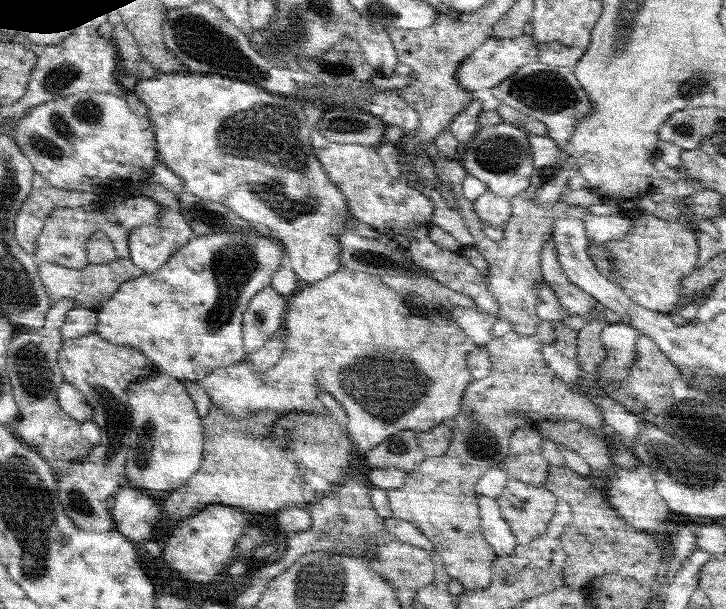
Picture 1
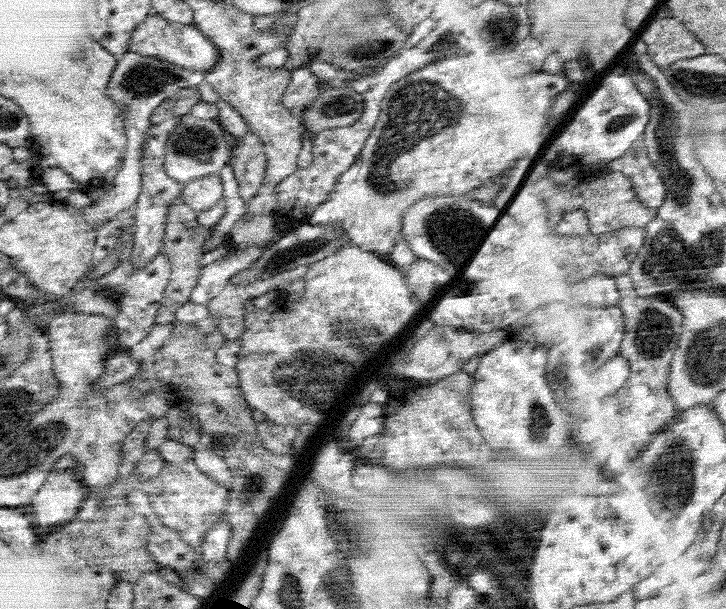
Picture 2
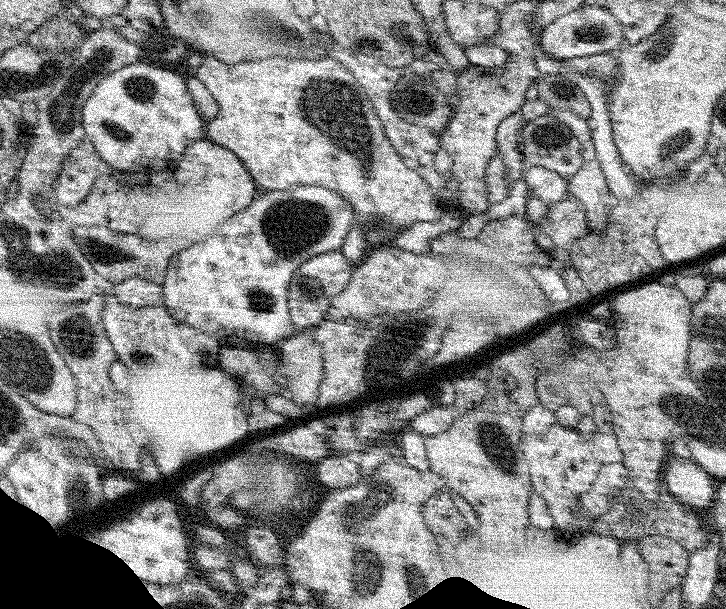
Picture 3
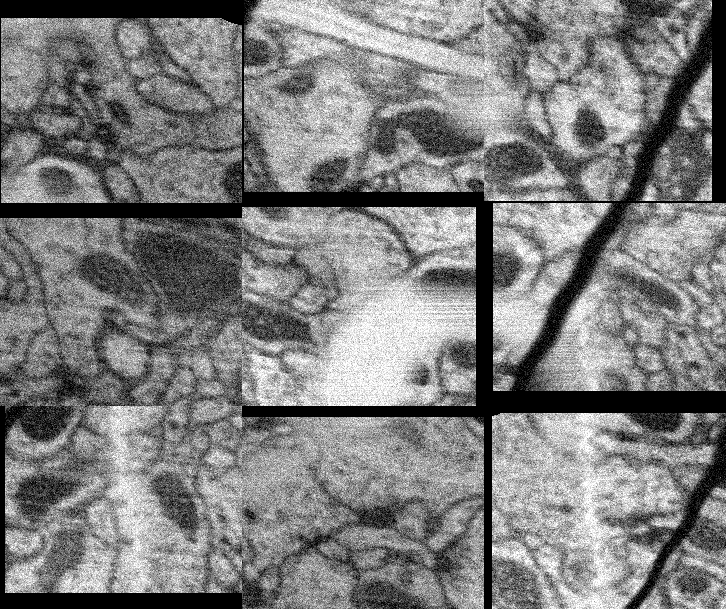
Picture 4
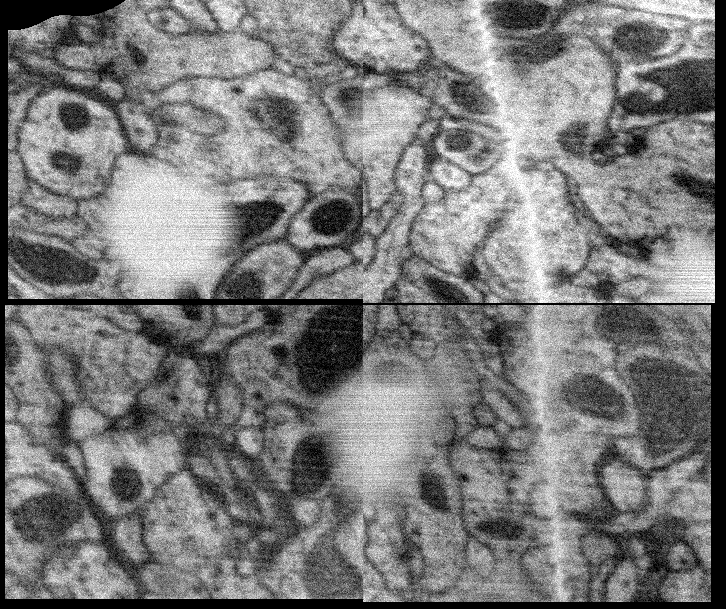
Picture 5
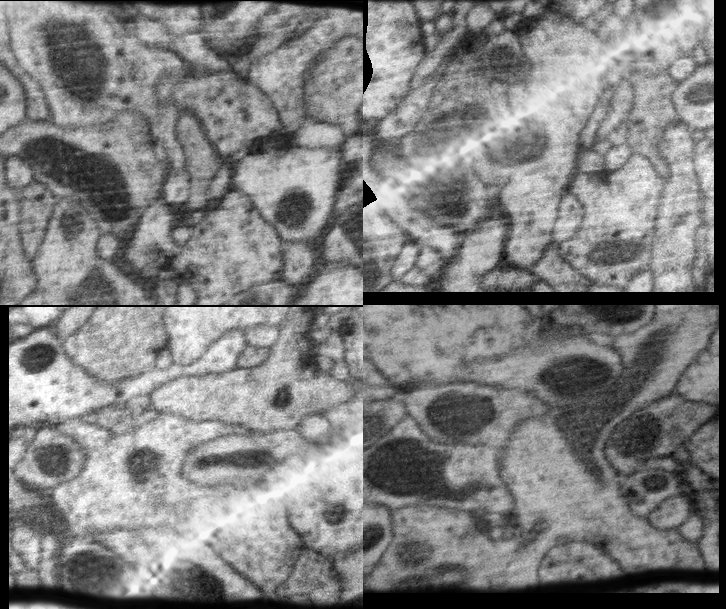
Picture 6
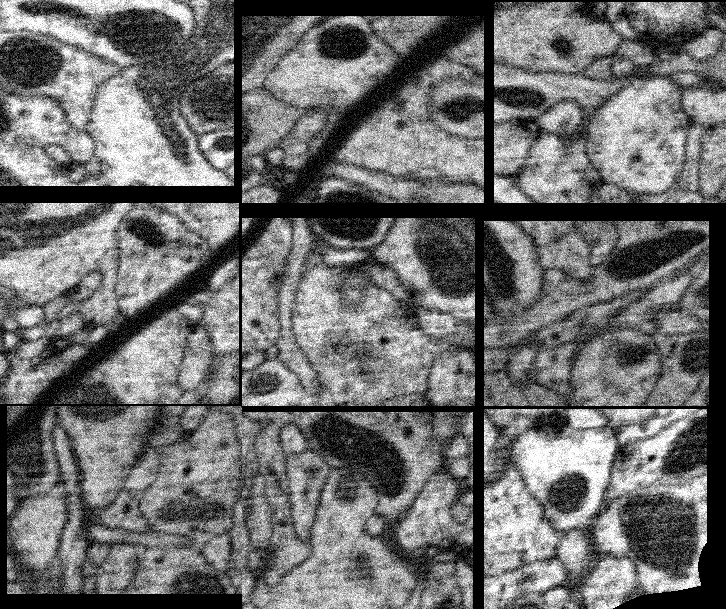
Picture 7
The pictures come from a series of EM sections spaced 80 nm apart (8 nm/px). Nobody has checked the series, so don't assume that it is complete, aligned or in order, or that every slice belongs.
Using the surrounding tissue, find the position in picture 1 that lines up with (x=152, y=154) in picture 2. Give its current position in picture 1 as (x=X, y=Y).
(x=539, y=165)

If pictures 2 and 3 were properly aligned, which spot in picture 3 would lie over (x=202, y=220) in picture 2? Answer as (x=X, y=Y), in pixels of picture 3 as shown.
(x=551, y=218)

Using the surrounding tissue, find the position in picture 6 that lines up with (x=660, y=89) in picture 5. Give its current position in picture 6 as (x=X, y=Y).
(x=448, y=470)

